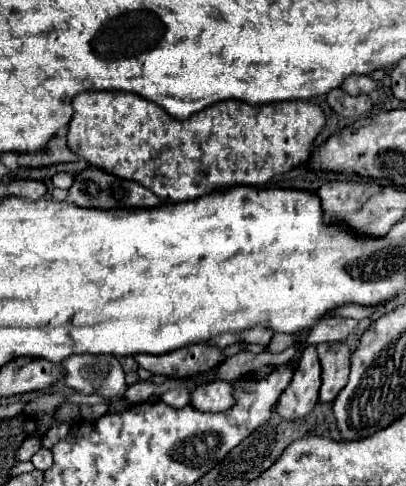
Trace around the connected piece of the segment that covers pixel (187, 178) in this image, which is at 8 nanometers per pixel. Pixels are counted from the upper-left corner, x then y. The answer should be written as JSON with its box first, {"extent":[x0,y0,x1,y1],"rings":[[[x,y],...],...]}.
{"extent":[68,92,324,202],"rings":[[[82,92],[72,100],[74,116],[68,124],[68,146],[88,164],[102,168],[124,180],[134,180],[170,202],[184,202],[204,196],[216,188],[248,184],[264,186],[270,178],[304,164],[314,148],[314,140],[324,126],[322,110],[304,100],[252,106],[240,100],[222,100],[180,122],[160,106],[128,92]]]}

